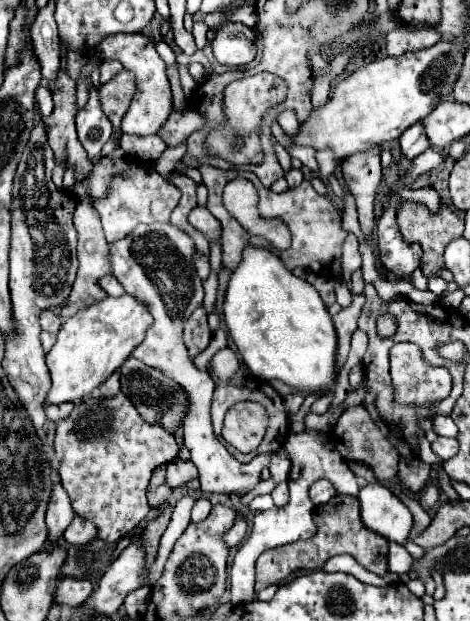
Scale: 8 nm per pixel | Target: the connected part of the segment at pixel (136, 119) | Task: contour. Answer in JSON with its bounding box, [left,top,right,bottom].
[91,34,173,136]

